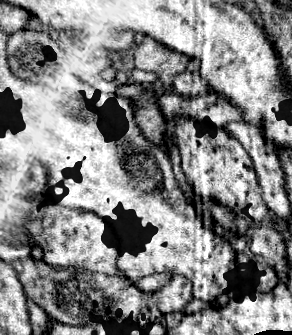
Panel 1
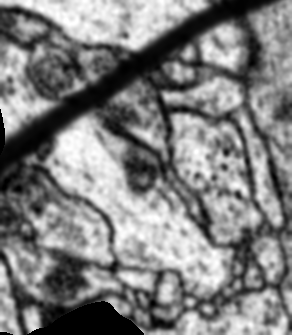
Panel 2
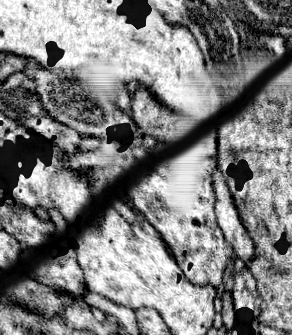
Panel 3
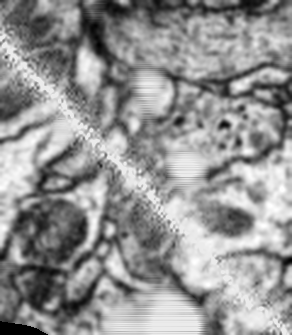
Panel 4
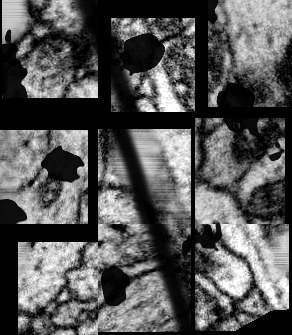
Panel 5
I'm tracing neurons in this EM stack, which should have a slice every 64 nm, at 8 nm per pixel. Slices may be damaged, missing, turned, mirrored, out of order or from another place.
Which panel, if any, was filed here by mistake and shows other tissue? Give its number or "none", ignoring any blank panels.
none

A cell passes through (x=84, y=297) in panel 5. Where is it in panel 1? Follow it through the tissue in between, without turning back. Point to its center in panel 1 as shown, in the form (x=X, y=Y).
(x=216, y=164)

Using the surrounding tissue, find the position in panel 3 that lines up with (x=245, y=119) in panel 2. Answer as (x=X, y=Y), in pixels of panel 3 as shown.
(x=216, y=165)

